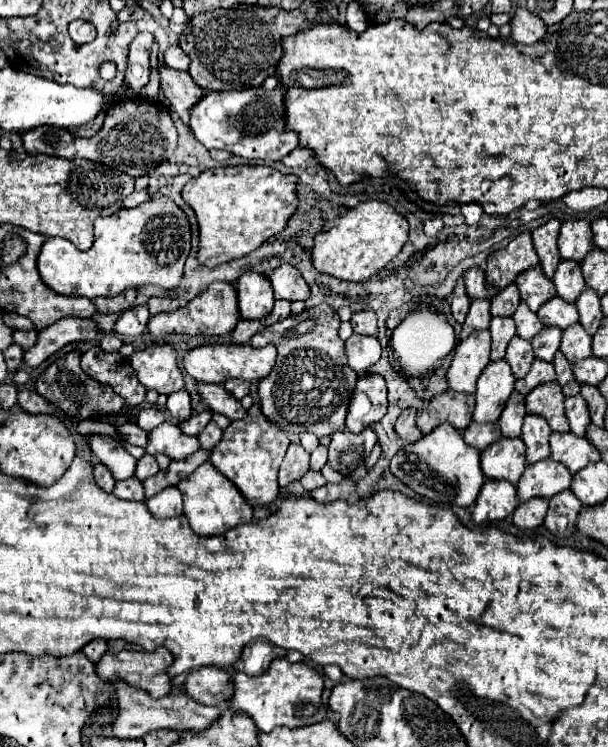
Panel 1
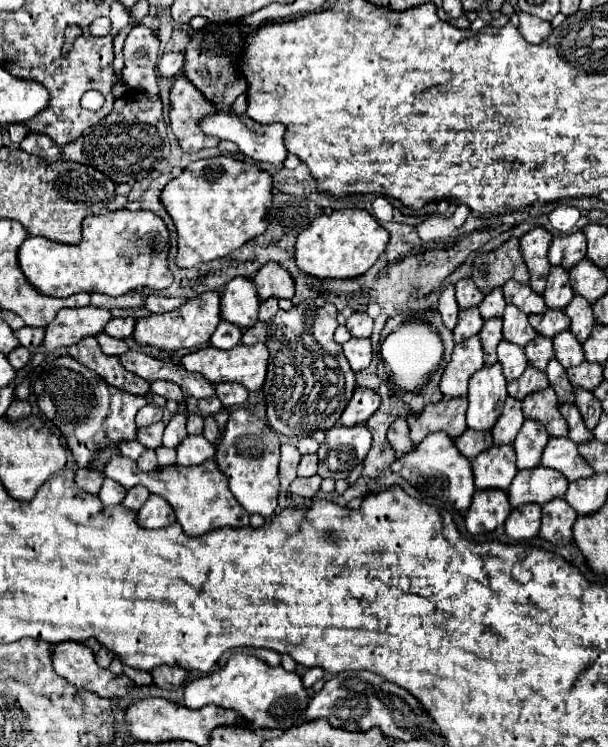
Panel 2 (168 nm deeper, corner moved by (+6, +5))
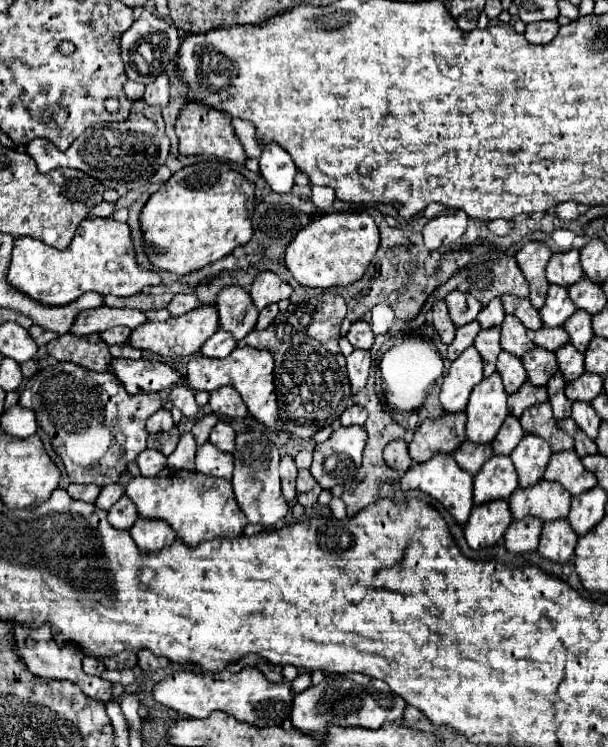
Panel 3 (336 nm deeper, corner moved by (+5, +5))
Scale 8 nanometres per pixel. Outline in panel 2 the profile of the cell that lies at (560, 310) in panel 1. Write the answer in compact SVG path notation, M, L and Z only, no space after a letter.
M545 311L545 315L531 315L529 323L539 335L545 335L549 339L569 329L569 317L563 311Z

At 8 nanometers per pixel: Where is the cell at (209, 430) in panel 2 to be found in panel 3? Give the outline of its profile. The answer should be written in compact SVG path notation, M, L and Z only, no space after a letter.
M216 423L216 427L210 433L210 443L214 447L218 447L220 451L232 451L234 449L234 429L230 427L230 423Z

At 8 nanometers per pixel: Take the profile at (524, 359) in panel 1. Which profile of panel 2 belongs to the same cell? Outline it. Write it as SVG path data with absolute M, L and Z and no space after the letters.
M501 341L497 347L499 363L503 367L503 375L507 381L515 381L521 377L521 373L527 369L527 357L521 347L513 347L513 343Z

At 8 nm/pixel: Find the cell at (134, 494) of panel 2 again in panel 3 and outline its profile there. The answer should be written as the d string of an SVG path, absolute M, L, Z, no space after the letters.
M128 495L118 499L118 503L108 511L108 521L116 529L130 529L136 519L138 519L138 511L134 507L134 501Z

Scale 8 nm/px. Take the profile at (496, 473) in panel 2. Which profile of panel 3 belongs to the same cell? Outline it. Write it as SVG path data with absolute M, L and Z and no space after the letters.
M492 455L478 475L474 475L474 503L488 503L494 499L508 499L518 489L518 475L514 463L506 455Z

